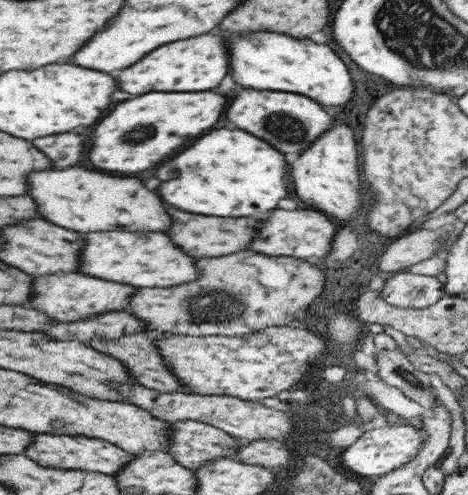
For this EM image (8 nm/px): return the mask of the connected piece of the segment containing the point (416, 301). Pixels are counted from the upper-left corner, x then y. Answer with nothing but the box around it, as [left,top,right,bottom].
[377,270,444,308]

